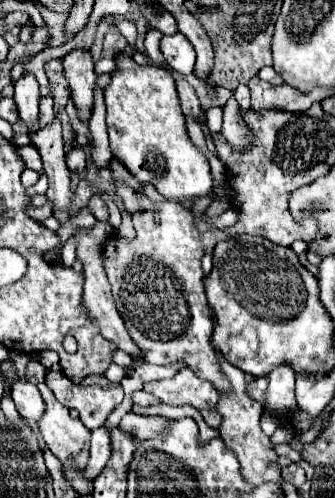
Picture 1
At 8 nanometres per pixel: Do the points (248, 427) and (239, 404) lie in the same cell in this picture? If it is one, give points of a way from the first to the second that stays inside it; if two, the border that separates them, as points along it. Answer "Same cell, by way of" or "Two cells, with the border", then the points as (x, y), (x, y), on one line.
Same cell, by way of (243, 415)

